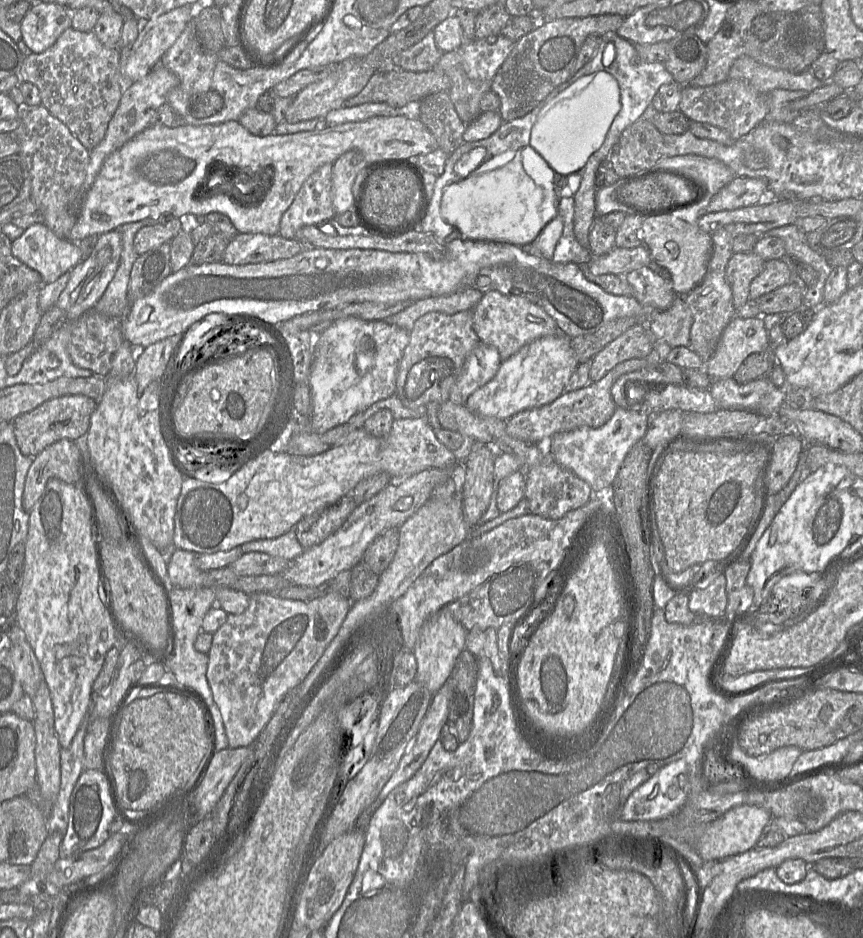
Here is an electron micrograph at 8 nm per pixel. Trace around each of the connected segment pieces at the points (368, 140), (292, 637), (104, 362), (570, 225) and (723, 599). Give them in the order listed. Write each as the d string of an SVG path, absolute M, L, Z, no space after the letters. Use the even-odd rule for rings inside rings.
M414 115L373 117L313 131L268 136L253 135L238 121L215 125L185 124L174 128L155 123L104 160L86 191L69 240L78 242L87 236L101 235L124 224L161 214L179 218L186 214L205 216L211 212L227 215L239 233L276 235L283 214L292 204L306 179L321 166L333 164L344 153L350 150L359 151L367 163L373 166L394 159L415 159L437 149L435 137ZM228 175L235 175L234 186L231 179L217 181L220 177L226 178Z
M330 591L310 601L283 599L268 593L256 593L250 595L249 606L242 614L228 615L226 622L213 634L211 649L208 652L209 660L206 676L212 691L213 699L221 712L225 733L230 748L253 746L256 739L273 716L280 702L303 680L303 678L311 671L313 666L322 657L328 645L338 634L348 611L348 597L343 596L337 591Z
M93 308L77 320L69 322L72 324L72 330L68 353L72 362L80 368L90 370L93 375L108 375L114 355L124 341L121 318L106 317Z
M564 197L560 202L560 216L563 222L563 232L559 239L552 261L555 263L588 264L592 254L582 246L574 234L574 199Z
M720 574L707 587L694 589L689 596L689 608L697 616L723 616L727 607L726 578Z

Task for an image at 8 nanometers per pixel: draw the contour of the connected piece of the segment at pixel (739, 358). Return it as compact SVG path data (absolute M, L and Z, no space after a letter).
M735 316L724 329L705 371L712 379L733 378L743 361L753 353L771 352L768 330L762 316Z

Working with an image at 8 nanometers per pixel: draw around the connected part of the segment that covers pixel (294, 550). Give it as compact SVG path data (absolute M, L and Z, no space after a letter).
M293 529L277 538L246 542L240 548L245 554L249 552L262 552L287 560L293 560L299 557L305 550L298 542Z

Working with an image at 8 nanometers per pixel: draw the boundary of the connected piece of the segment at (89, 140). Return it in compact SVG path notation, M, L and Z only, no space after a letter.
M73 27L66 29L57 41L52 45L49 49L42 53L32 53L25 57L24 62L20 68L19 75L22 81L27 81L34 84L40 93L41 105L44 106L54 117L60 120L67 128L71 131L71 133L81 142L81 144L87 148L89 151L96 147L105 137L108 124L114 115L119 102L121 100L122 94L124 91L129 88L133 83L124 78L120 71L120 49L118 48L109 48L102 44L95 33L93 31L89 32L81 32L75 30Z

